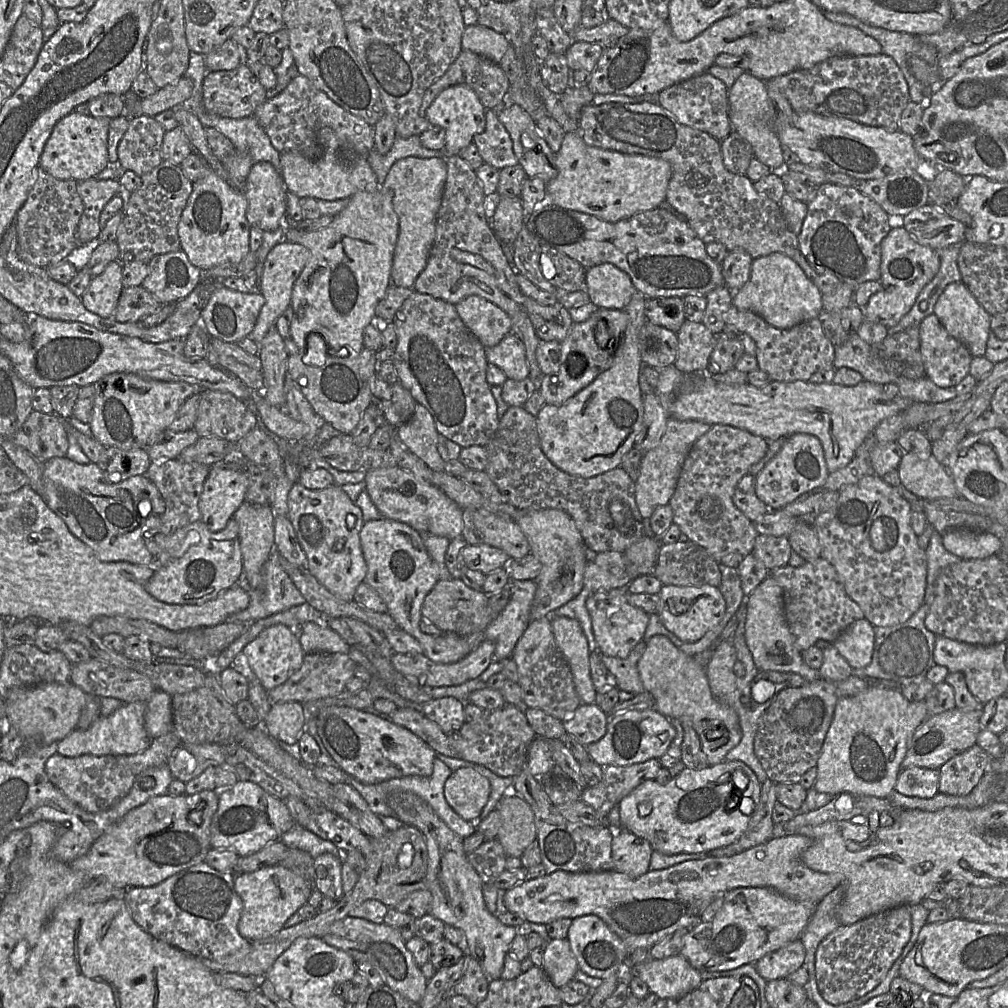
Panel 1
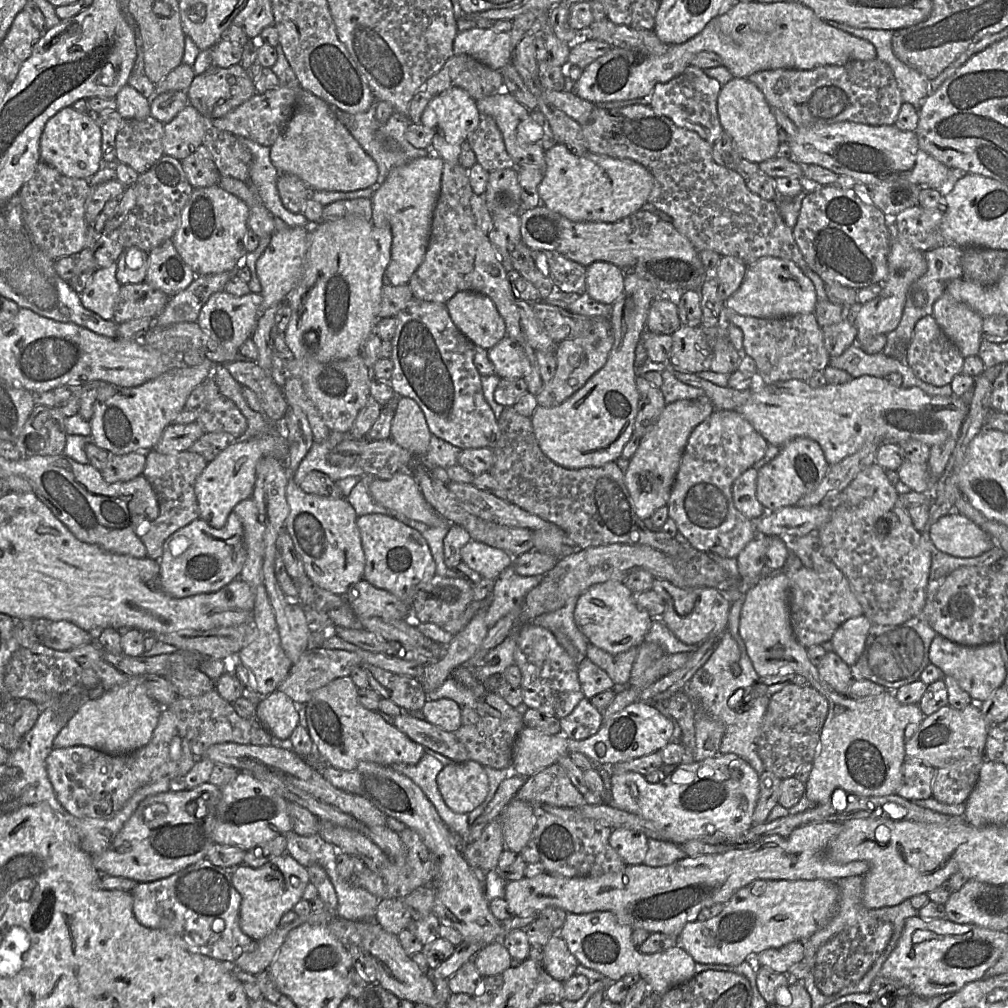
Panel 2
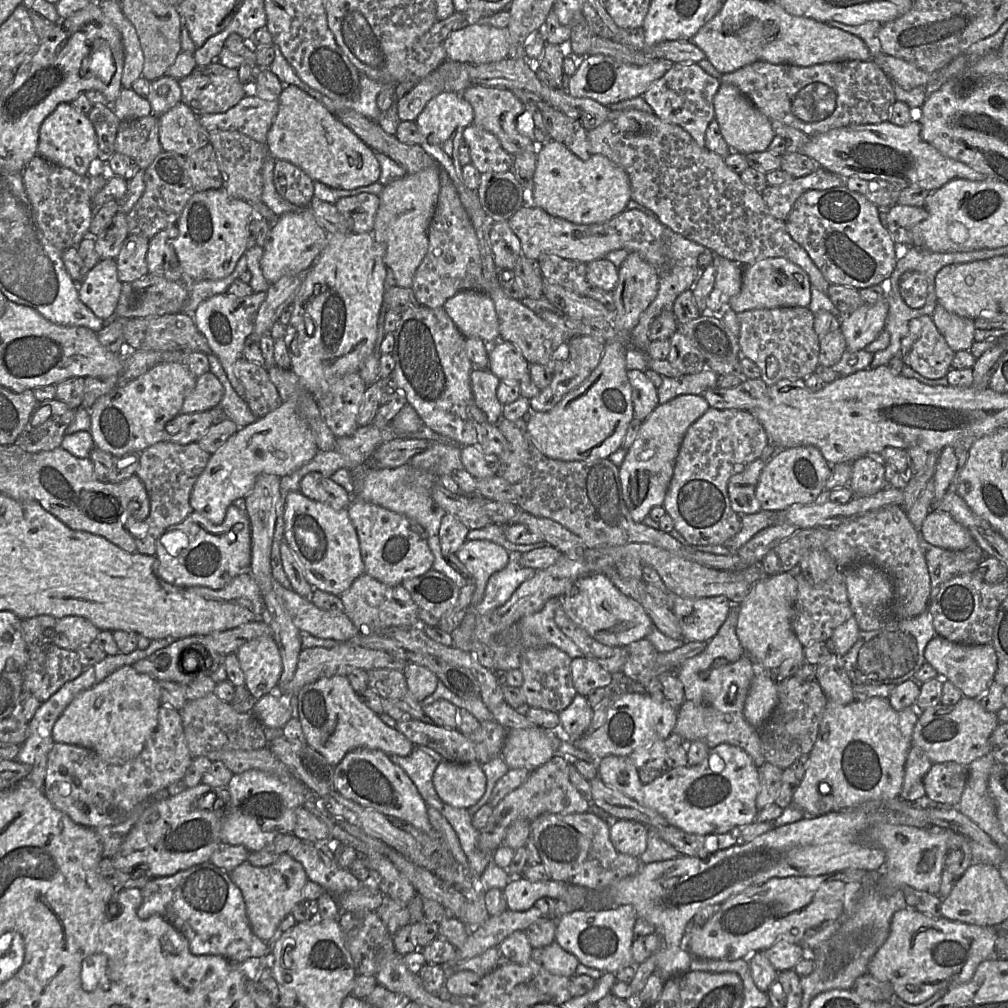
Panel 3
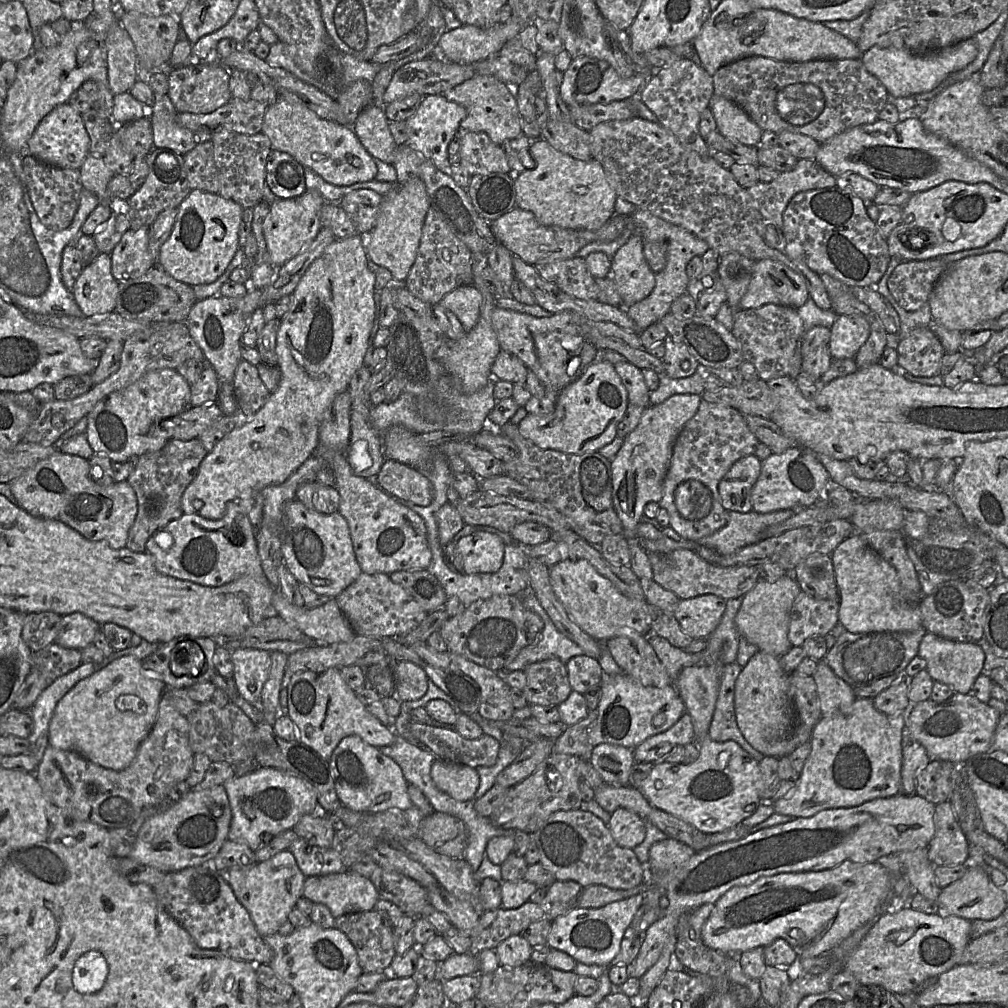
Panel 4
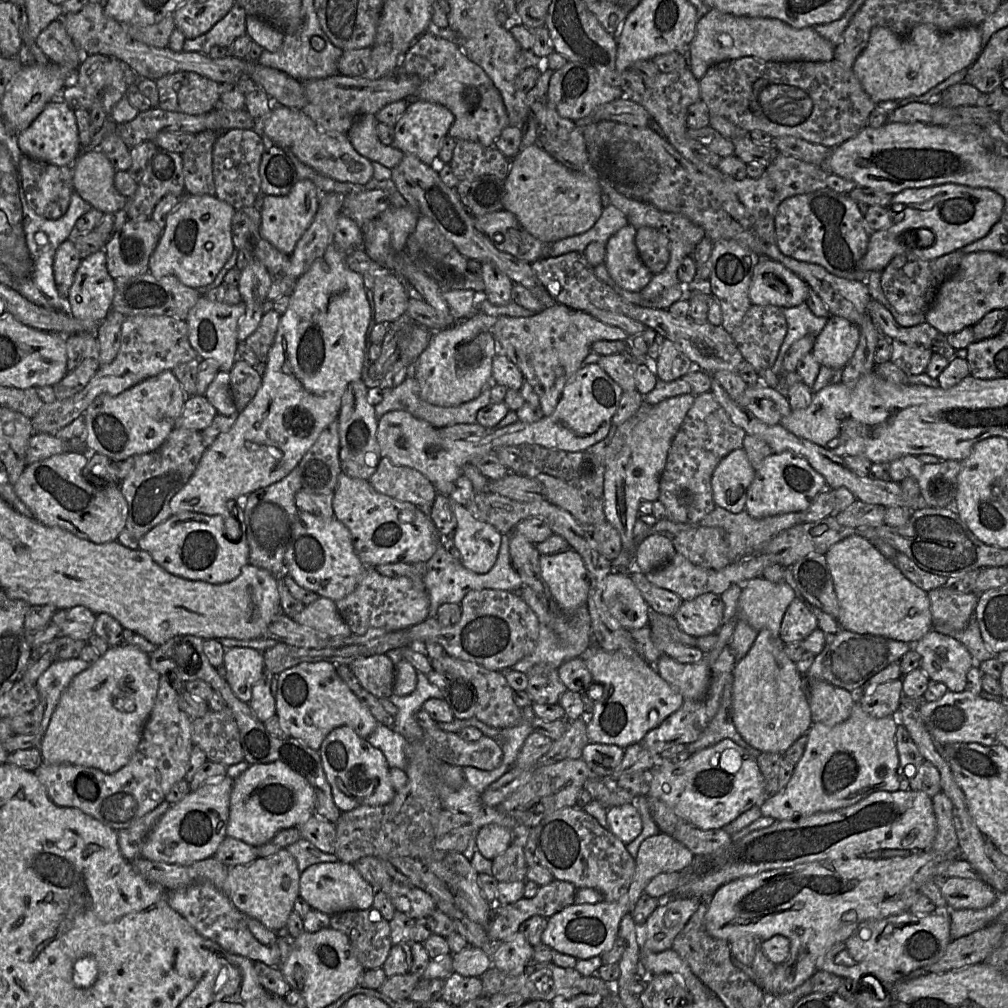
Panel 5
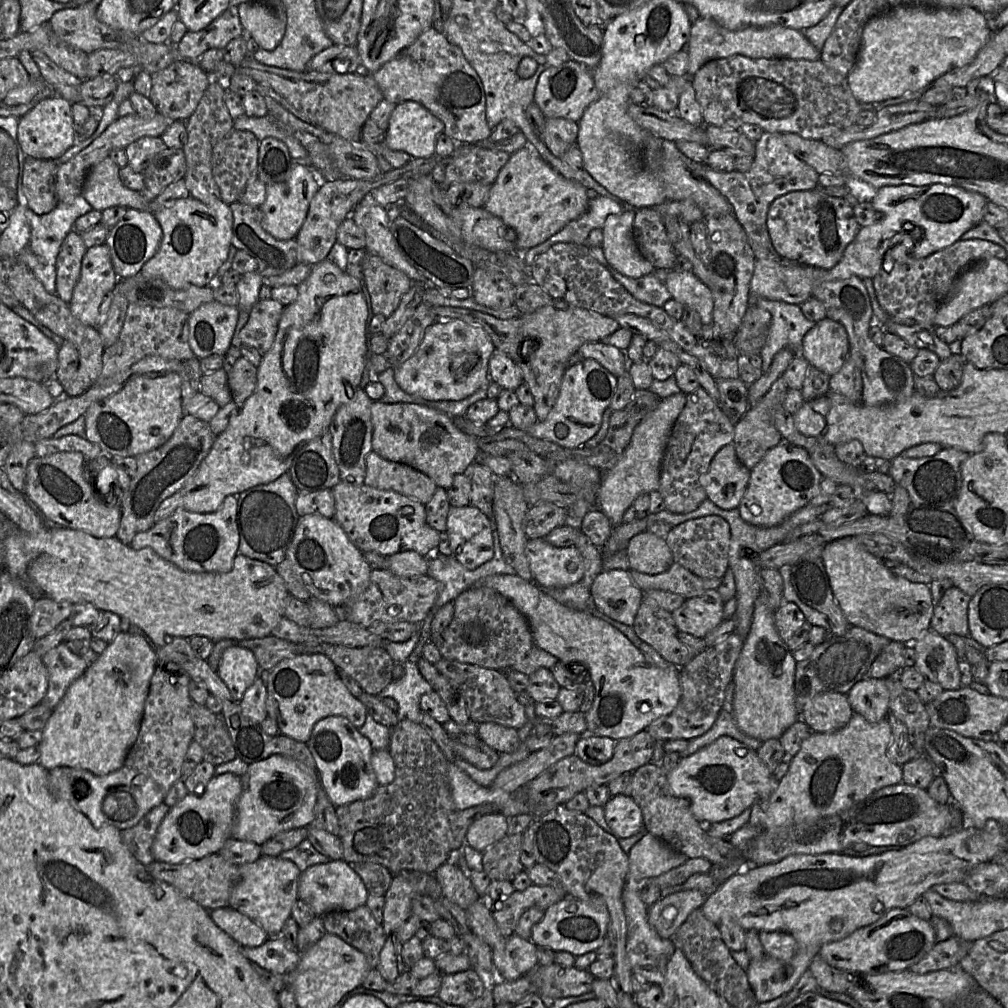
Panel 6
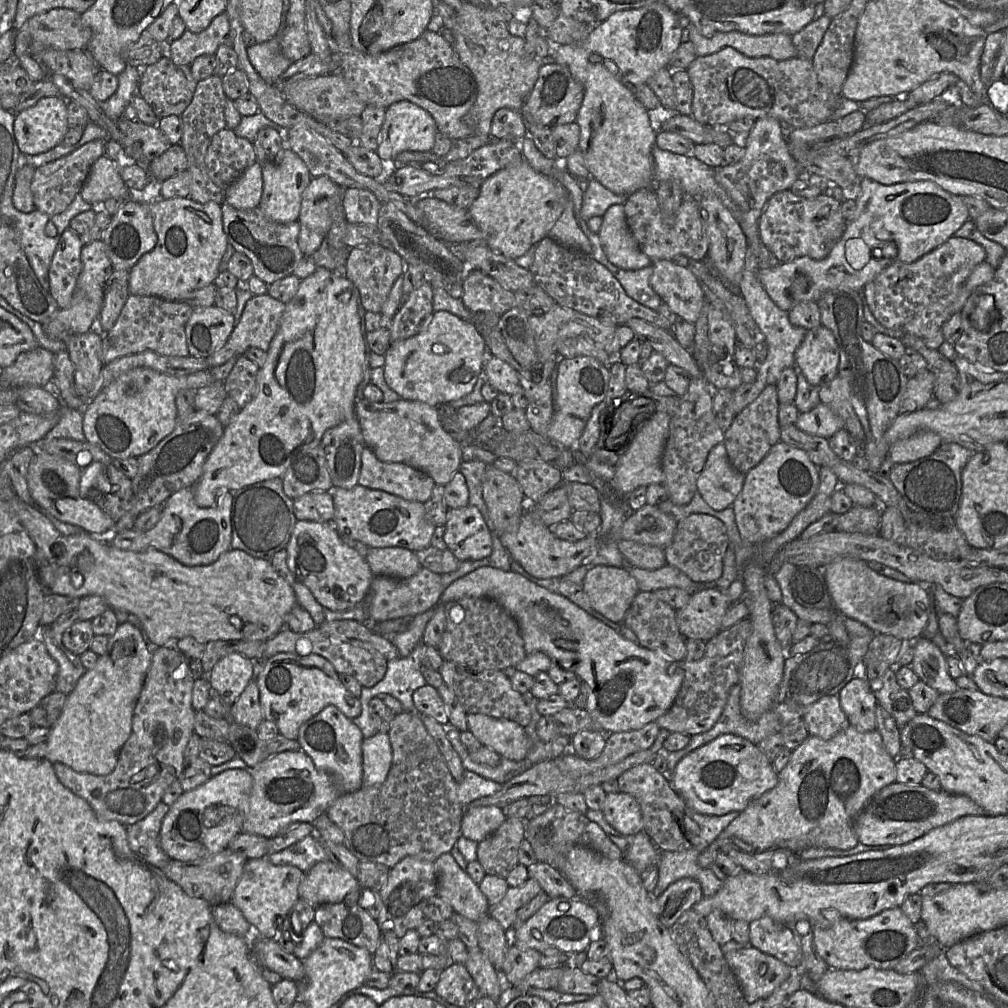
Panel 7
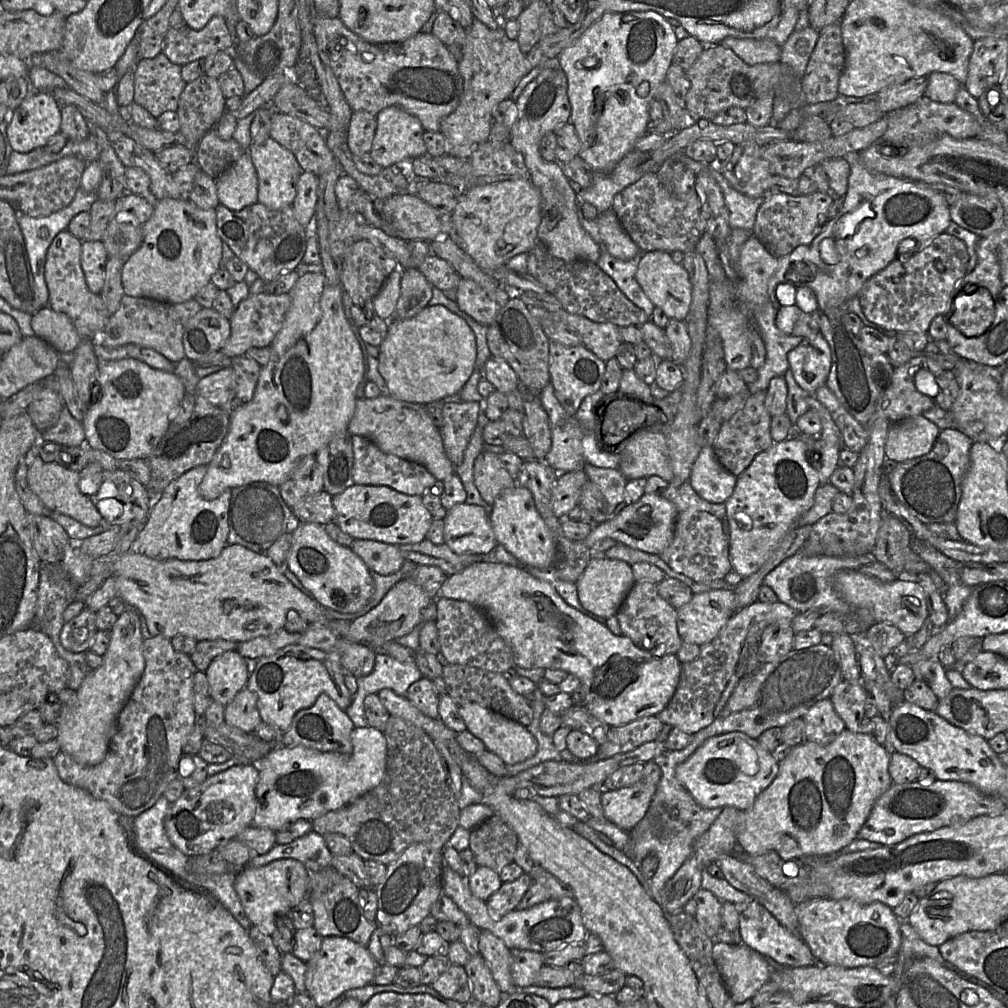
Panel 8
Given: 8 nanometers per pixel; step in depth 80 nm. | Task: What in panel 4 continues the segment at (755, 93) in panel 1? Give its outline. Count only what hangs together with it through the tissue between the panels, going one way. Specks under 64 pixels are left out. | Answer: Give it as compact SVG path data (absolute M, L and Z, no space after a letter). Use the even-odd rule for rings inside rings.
M713 95L709 105L717 125L724 137L741 144L758 147L763 130L735 103Z

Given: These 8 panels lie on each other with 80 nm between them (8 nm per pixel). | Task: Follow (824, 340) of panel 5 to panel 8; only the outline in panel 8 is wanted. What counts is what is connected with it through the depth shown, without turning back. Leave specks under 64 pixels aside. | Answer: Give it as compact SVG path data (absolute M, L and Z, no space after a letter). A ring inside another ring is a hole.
M821 333L804 338L788 353L789 369L796 383L810 395L825 385L832 356L828 342Z

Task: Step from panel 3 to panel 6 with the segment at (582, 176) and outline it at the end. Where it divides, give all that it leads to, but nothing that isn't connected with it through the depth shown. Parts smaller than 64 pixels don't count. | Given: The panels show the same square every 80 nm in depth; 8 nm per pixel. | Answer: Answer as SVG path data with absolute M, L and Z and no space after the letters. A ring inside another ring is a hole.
M530 143L514 152L491 185L483 208L499 217L517 234L518 253L539 245L588 209L591 192L553 169Z

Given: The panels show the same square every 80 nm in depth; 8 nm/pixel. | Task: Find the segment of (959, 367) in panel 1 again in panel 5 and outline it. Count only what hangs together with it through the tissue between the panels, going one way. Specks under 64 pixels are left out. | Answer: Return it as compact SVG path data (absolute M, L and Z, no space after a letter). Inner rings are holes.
M899 340L891 341L891 361L907 375L925 373L933 351L923 347L910 346Z

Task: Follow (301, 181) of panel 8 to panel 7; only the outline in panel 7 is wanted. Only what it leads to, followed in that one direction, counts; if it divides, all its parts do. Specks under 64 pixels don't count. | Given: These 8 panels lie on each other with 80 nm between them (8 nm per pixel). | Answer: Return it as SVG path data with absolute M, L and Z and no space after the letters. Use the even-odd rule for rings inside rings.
M326 176L313 177L302 194L298 244L311 257L321 246L332 224L334 208L341 204L343 190Z

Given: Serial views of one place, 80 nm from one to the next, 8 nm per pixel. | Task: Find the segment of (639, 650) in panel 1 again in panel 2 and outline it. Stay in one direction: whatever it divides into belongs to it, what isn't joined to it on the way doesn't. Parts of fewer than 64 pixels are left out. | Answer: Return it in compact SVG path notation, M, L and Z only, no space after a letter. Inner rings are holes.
M588 642L585 657L604 670L620 689L629 685L632 667L638 655L639 646L629 650L610 654Z

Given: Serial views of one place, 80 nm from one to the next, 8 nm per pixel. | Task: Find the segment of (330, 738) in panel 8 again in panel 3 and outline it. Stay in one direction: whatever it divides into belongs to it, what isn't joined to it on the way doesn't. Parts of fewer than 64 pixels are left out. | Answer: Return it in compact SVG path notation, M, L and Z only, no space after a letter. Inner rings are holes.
M360 748L348 752L341 762L333 767L333 782L335 791L346 799L352 800L363 807L372 808L387 817L397 818L404 825L411 825L422 832L434 832L427 814L428 806L419 794L415 784L406 772L394 764L387 754L380 750Z

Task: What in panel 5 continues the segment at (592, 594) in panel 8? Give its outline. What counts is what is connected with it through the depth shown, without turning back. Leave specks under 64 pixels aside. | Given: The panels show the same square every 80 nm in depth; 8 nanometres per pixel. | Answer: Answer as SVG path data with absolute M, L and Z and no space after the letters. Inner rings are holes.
M618 570L609 573L605 578L602 600L610 615L627 630L648 625L650 608L630 574Z

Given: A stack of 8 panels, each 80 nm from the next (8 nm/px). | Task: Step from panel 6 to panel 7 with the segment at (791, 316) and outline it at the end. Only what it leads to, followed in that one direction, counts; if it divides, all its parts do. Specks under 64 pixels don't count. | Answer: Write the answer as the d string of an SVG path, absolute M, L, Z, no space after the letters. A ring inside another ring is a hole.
M747 251L745 267L741 281L738 284L738 292L744 298L751 317L765 336L767 343L766 358L757 365L756 381L766 382L767 385L775 385L785 368L795 366L795 351L802 343L808 330L803 327L794 326L790 323L789 311L779 308L758 281L758 269L758 260L750 251Z

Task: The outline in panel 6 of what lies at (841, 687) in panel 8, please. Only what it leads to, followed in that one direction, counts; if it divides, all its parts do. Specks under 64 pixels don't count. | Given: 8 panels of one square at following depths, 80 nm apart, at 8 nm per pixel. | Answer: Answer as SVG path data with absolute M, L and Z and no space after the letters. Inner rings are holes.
M864 678L847 694L854 713L870 723L886 719L889 713L890 692L885 679Z

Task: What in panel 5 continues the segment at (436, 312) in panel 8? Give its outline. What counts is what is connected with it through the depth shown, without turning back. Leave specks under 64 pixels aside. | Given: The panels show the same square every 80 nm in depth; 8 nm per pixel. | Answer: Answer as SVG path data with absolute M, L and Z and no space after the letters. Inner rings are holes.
M475 311L465 320L433 332L425 350L410 365L409 377L413 377L420 389L420 397L439 406L453 406L468 402L478 397L485 385L492 380L492 362L499 352L498 345L491 333L497 317Z

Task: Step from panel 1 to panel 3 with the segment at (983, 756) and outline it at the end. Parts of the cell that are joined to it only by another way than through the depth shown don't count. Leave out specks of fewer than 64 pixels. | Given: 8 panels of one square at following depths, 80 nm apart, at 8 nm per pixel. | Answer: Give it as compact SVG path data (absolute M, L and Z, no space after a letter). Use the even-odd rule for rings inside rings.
M956 762L933 763L923 778L926 799L923 803L936 808L956 807L969 775L968 765Z

